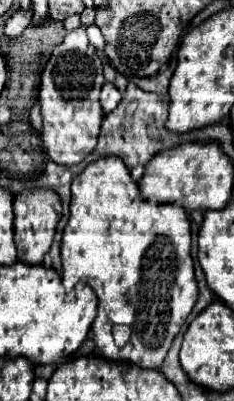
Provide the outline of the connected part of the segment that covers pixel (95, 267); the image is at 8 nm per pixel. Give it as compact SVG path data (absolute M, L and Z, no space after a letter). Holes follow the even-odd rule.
M99 157L99 161L93 161L91 165L87 165L87 169L83 173L79 173L73 183L71 183L71 215L69 221L63 229L63 243L61 243L61 261L63 261L63 285L65 289L73 289L77 285L77 281L87 283L89 287L95 289L97 299L99 299L99 307L97 307L97 317L93 321L93 339L97 345L97 351L111 361L129 361L129 363L137 363L139 367L161 367L173 337L179 333L181 325L185 323L187 315L191 313L193 305L197 303L197 281L195 281L195 271L193 271L193 259L191 259L191 221L187 211L179 205L179 203L153 203L141 197L139 193L139 185L137 181L133 181L127 165L123 165L123 161L119 161L119 157ZM115 325L129 325L131 327L131 339L123 345L117 347L113 343L113 327Z

